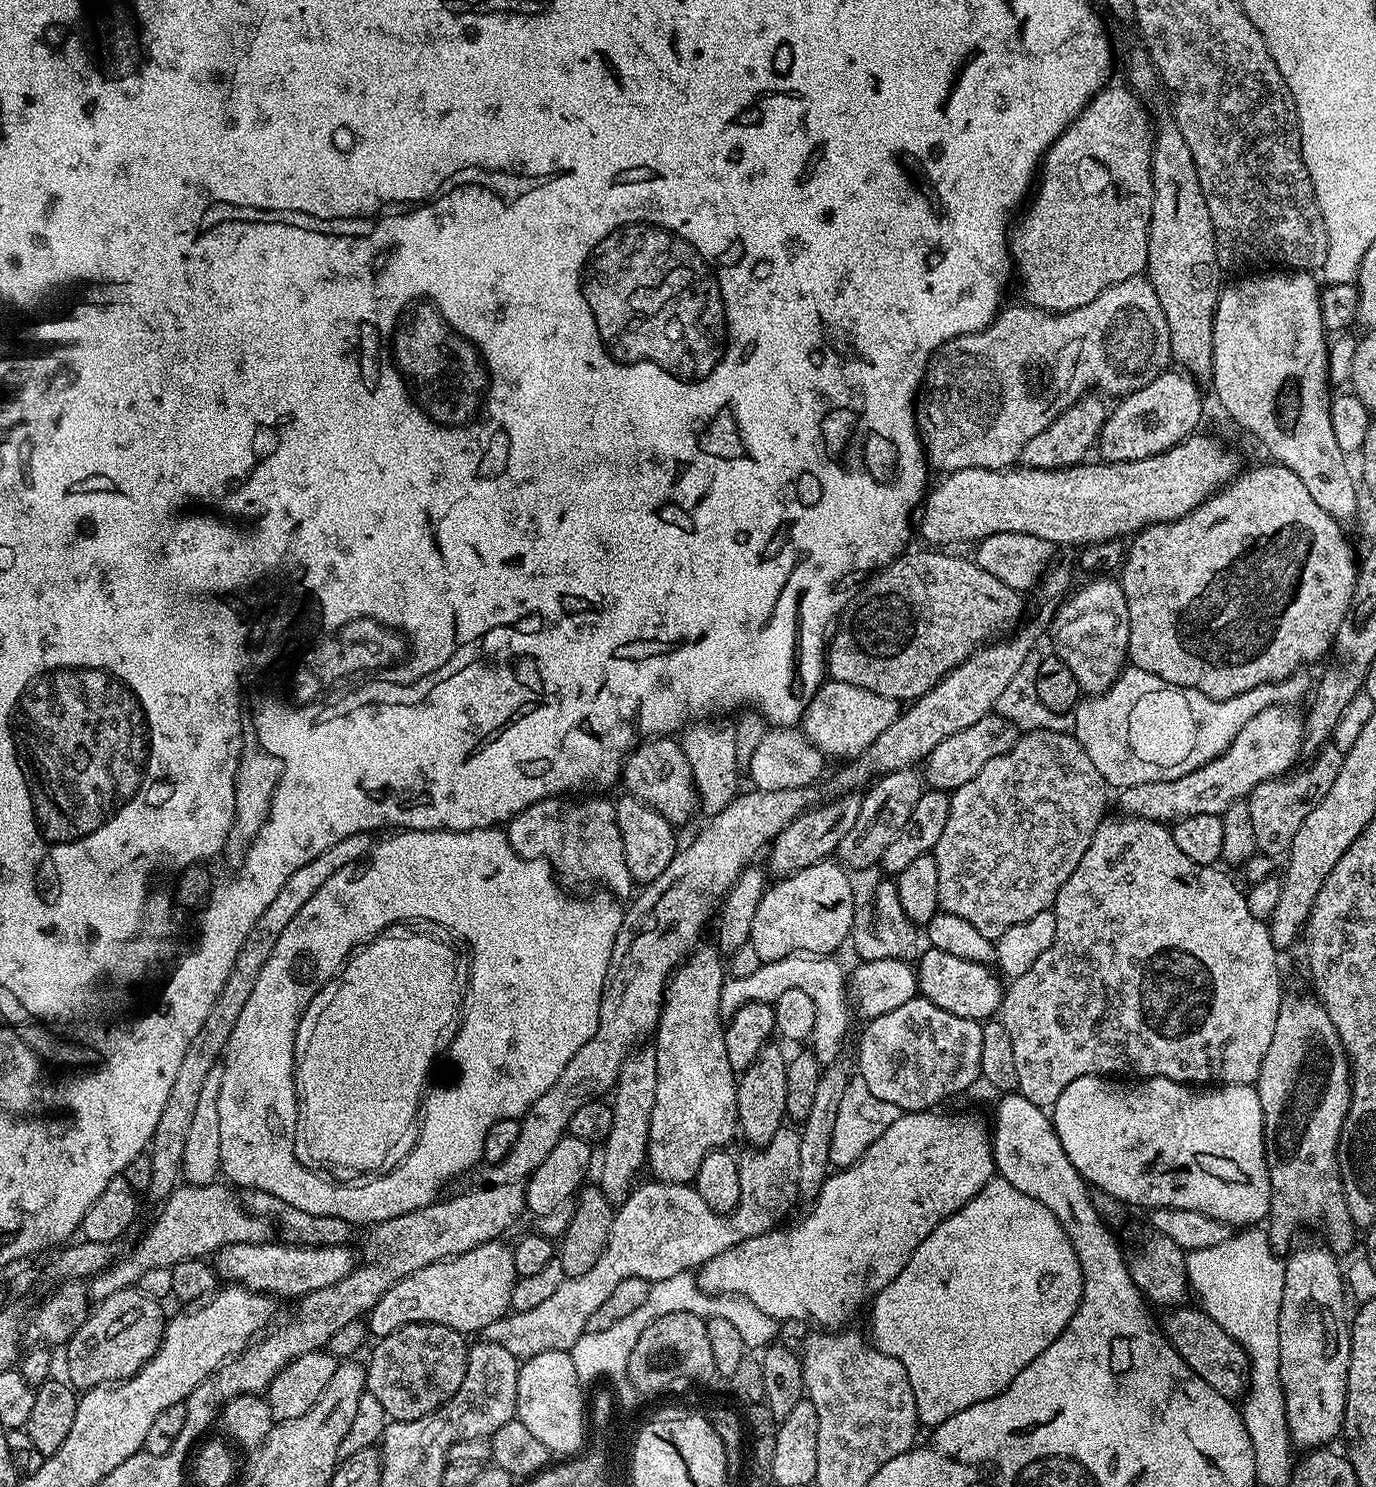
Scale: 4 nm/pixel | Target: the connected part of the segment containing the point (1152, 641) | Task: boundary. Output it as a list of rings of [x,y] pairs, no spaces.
[[[1267,463],[1261,468],[1252,468],[1249,472],[1241,471],[1209,500],[1202,502],[1182,518],[1165,524],[1152,524],[1149,528],[1135,533],[1131,541],[1133,544],[1127,545],[1122,571],[1118,576],[1130,610],[1128,660],[1131,667],[1146,670],[1174,686],[1198,690],[1211,700],[1225,700],[1238,694],[1246,694],[1246,690],[1254,690],[1254,686],[1285,680],[1297,668],[1311,665],[1311,660],[1316,660],[1327,652],[1329,655],[1338,634],[1338,626],[1342,626],[1342,618],[1346,618],[1356,589],[1358,562],[1356,558],[1352,558],[1344,532],[1340,529],[1343,528],[1341,521],[1322,510],[1322,506],[1318,506],[1318,502],[1310,498],[1298,474],[1294,474],[1294,470],[1284,464]]]

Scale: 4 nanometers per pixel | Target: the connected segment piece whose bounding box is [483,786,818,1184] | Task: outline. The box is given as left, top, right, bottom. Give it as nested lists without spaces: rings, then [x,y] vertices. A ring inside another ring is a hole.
[[[809,786],[794,790],[741,791],[718,815],[707,821],[708,825],[690,844],[685,848],[683,845],[677,851],[670,866],[662,870],[654,883],[643,885],[639,889],[640,897],[638,892],[631,901],[633,904],[624,908],[622,926],[618,930],[618,938],[614,938],[612,964],[608,968],[608,979],[604,982],[604,999],[600,1002],[600,1021],[594,1038],[590,1038],[590,1042],[586,1042],[586,1046],[582,1046],[582,1050],[578,1050],[578,1054],[574,1054],[574,1058],[566,1062],[562,1074],[558,1074],[558,1082],[554,1082],[554,1086],[550,1086],[550,1090],[546,1090],[546,1094],[542,1094],[542,1098],[538,1098],[538,1102],[534,1102],[534,1106],[524,1113],[520,1120],[518,1142],[514,1142],[510,1154],[506,1154],[502,1162],[483,1169],[488,1184],[527,1181],[528,1175],[542,1166],[542,1161],[549,1156],[550,1150],[554,1150],[555,1144],[569,1131],[574,1112],[592,1100],[607,1097],[615,1089],[620,1067],[628,1053],[645,1043],[644,1036],[651,1037],[655,1033],[656,1025],[660,1023],[664,989],[681,960],[701,943],[703,936],[700,935],[717,915],[721,899],[730,890],[730,886],[734,886],[738,874],[742,874],[742,870],[755,861],[752,859],[759,854],[760,848],[765,849],[782,830],[786,830],[786,826],[790,826],[790,822],[794,822],[794,818],[798,818],[817,803],[816,790]]]

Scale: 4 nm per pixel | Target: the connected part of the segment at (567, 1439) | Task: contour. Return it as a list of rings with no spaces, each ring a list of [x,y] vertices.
[[[546,1350],[546,1354],[534,1354],[534,1358],[523,1361],[518,1370],[518,1398],[516,1399],[516,1419],[548,1448],[549,1453],[560,1458],[572,1458],[586,1444],[586,1396],[582,1389],[582,1381],[578,1378],[578,1370],[574,1370],[571,1352]]]

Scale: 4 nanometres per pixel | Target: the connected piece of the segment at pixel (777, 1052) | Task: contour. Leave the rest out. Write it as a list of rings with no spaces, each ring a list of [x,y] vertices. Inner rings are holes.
[[[769,1042],[754,1058],[751,1066],[739,1073],[736,1085],[738,1098],[738,1132],[752,1146],[763,1146],[770,1142],[786,1120],[786,1066],[788,1060],[776,1042]]]

